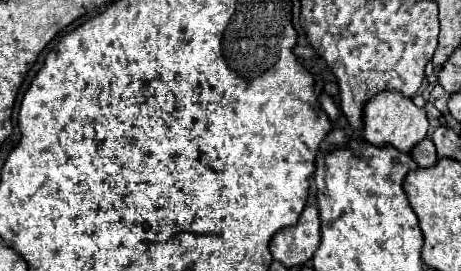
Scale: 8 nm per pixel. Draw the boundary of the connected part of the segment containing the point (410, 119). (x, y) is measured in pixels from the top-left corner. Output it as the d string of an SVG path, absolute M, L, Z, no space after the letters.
M382 92L376 94L364 108L364 138L366 142L384 148L394 146L396 150L410 154L414 144L420 144L428 134L428 118L422 108L416 108L410 98L404 98L398 92Z

